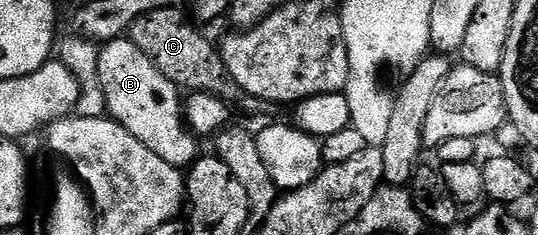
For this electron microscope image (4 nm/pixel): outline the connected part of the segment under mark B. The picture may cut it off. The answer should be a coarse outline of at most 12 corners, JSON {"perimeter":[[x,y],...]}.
{"perimeter":[[129,37],[97,52],[109,118],[179,169],[180,88]]}

